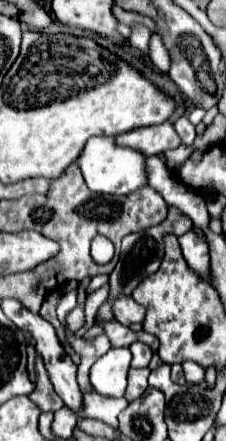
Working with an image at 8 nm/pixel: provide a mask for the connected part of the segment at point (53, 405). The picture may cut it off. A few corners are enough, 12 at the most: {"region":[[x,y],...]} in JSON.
{"region":[[37,358],[37,384],[29,398],[41,412],[65,406],[55,394],[41,358]]}

